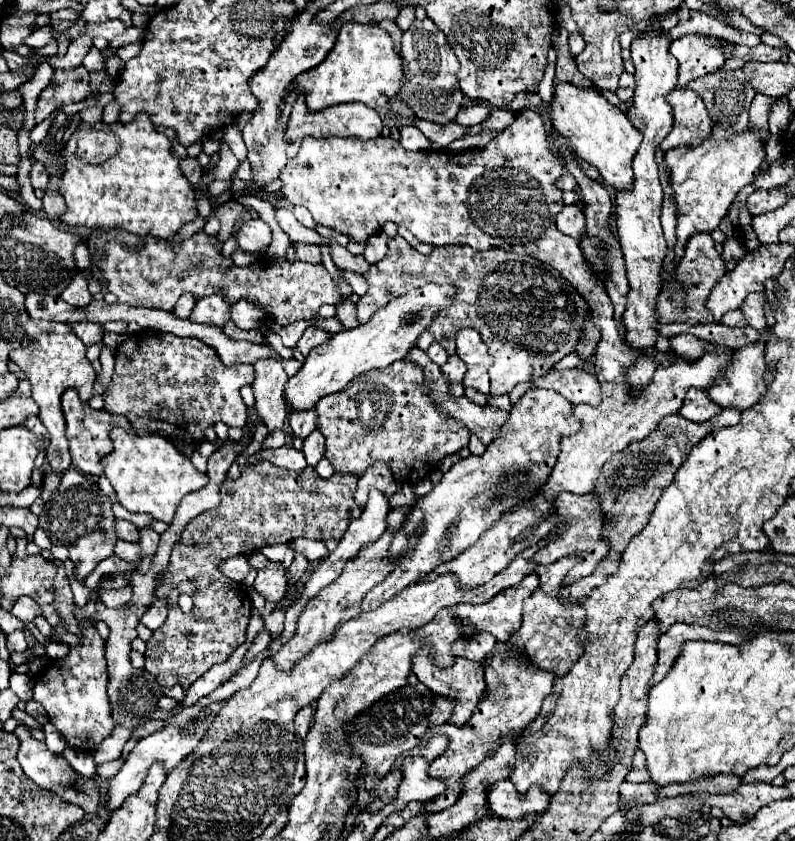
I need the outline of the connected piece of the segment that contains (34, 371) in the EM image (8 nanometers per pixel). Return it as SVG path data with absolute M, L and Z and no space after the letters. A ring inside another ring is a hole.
M29 320L25 324L25 332L31 336L29 346L13 350L13 354L9 354L9 358L25 372L27 380L31 382L33 400L39 406L39 420L49 430L49 438L51 438L51 444L47 448L49 470L55 474L63 474L65 470L71 468L71 456L69 456L69 446L67 446L67 438L65 438L65 418L63 418L63 410L61 410L61 396L67 388L77 388L79 396L83 400L91 400L95 370L85 356L87 348L73 334L69 324L47 322L47 320Z

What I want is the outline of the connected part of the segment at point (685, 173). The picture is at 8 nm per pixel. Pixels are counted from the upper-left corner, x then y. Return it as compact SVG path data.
M749 128L743 134L733 136L733 140L717 142L709 136L699 146L665 152L665 164L671 178L669 184L673 186L673 200L677 202L677 262L683 258L687 240L695 232L713 232L719 226L737 192L751 184L753 178L761 172L763 160L765 150L755 128Z

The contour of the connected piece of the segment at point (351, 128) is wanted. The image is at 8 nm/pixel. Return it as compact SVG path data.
M299 96L297 102L293 104L291 110L291 118L289 124L285 128L285 146L287 146L287 158L293 158L301 146L301 140L305 136L313 136L313 138L329 138L329 136L357 136L361 140L371 140L377 138L379 132L383 128L383 120L381 116L369 108L369 106L361 106L361 102L349 102L349 106L329 106L329 110L319 110L317 114L309 114L309 110L305 110L305 98Z

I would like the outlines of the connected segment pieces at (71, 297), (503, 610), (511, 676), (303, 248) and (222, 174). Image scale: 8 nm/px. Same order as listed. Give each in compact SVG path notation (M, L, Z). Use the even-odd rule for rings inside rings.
M77 274L73 278L73 282L63 290L63 296L61 296L67 304L71 306L77 306L77 308L85 308L93 302L93 296L89 294L87 290L87 278L83 278L81 274Z
M527 574L517 586L501 590L489 602L477 606L453 606L451 614L457 614L461 622L469 622L473 630L489 632L499 642L509 642L509 638L519 630L519 616L523 600L537 588L537 574Z
M505 654L505 656L493 658L489 670L485 672L485 680L487 680L487 692L483 694L481 702L479 702L477 710L473 712L473 716L469 718L469 722L465 724L465 732L461 732L461 726L453 726L449 722L445 722L445 724L437 726L435 730L429 730L429 734L425 734L425 740L421 742L421 746L423 746L437 732L449 736L449 748L439 758L435 758L435 762L429 766L429 776L445 780L447 790L445 790L445 794L439 794L439 798L425 802L423 812L441 812L455 804L457 794L461 790L463 774L467 774L471 768L475 768L479 762L483 762L489 754L493 754L493 750L497 750L497 746L499 746L497 740L505 732L521 730L521 728L529 726L529 722L535 720L545 696L551 694L555 678L553 678L553 672L537 670L535 666L527 664L523 658L519 658L515 654Z
M297 242L293 246L295 246L297 260L311 262L311 264L321 264L321 250L319 250L319 246L315 246L315 244L303 244L303 242Z
M221 144L219 162L217 162L215 170L203 178L203 186L209 184L211 180L229 180L233 176L233 172L237 170L237 166L239 166L239 160L233 156L233 152L229 150L229 146Z

